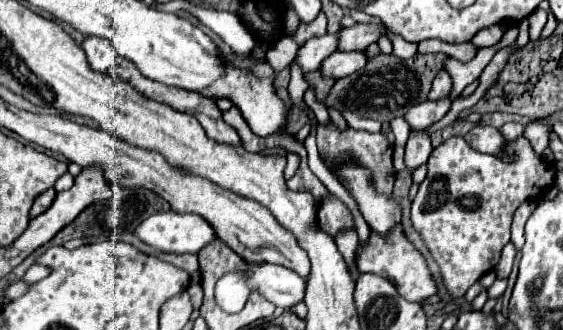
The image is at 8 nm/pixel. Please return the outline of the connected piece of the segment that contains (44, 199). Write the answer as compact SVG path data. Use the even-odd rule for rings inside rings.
M54 188L42 192L42 194L34 200L34 206L32 206L32 210L30 210L30 216L38 216L38 214L46 212L46 210L50 208L50 200L54 200L54 196L56 196L56 190L54 190Z

